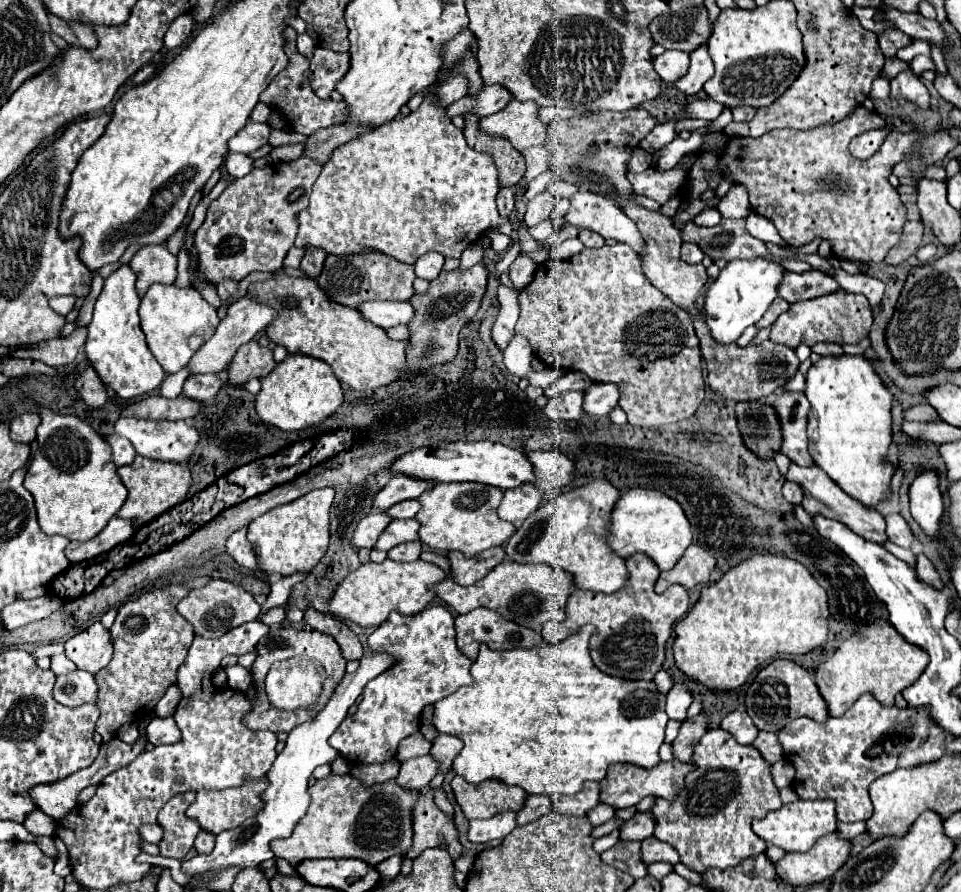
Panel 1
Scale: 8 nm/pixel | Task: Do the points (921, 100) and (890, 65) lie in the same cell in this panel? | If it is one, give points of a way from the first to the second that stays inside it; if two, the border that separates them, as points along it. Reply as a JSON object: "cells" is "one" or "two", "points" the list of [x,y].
{"cells":"two","points":[[890,81],[894,80],[897,74],[900,74],[901,72],[903,72],[903,70],[909,68]]}

